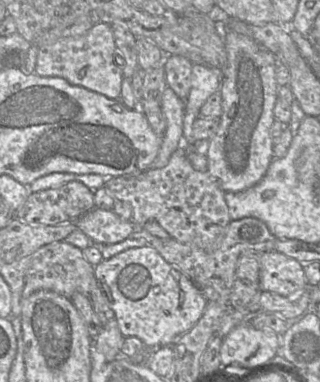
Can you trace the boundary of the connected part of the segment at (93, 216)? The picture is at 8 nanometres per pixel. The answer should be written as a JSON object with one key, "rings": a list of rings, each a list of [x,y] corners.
{"rings":[[[94,208],[76,222],[77,228],[98,245],[111,245],[131,237],[136,227],[112,210]]]}

